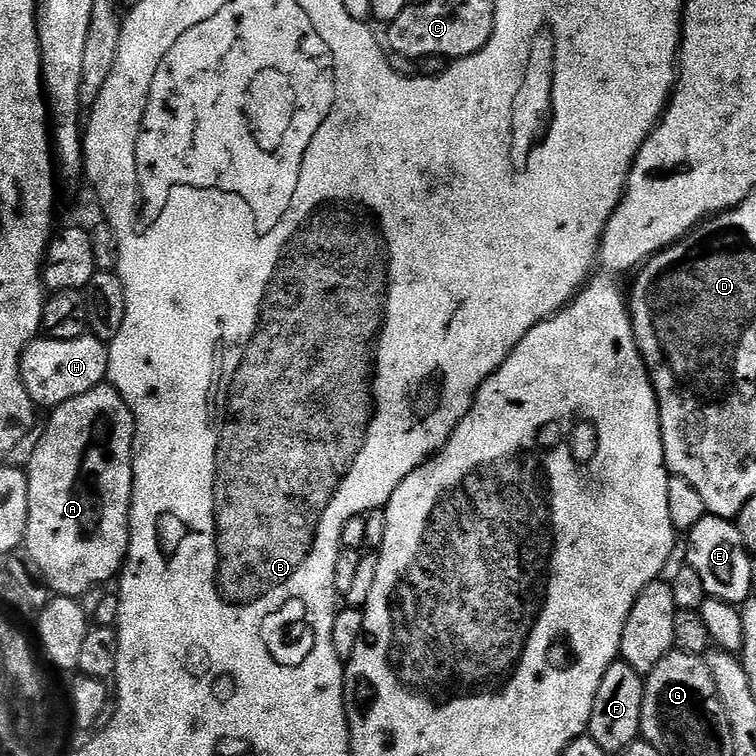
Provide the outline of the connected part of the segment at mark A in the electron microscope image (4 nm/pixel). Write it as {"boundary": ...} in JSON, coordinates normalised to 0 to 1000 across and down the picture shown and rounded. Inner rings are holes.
{"boundary":[[[142,505],[124,516],[114,516],[114,521],[103,521],[103,526],[93,526],[93,532],[82,532],[82,537],[67,541],[65,550],[69,552],[65,553],[63,562],[53,571],[50,595],[45,595],[45,606],[40,606],[34,620],[40,643],[40,680],[32,720],[57,759],[60,772],[73,787],[106,791],[110,790],[110,783],[116,783],[142,767],[152,769],[164,750],[164,742],[169,739],[169,681],[175,673],[175,582],[180,577],[180,560],[156,516]]]}

